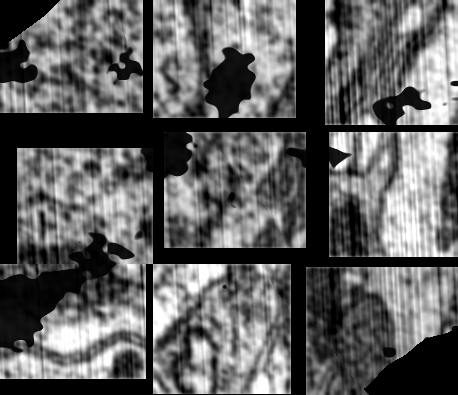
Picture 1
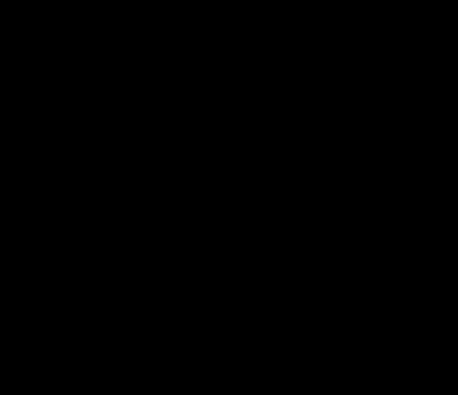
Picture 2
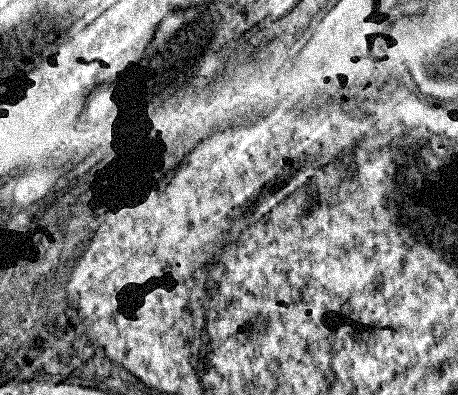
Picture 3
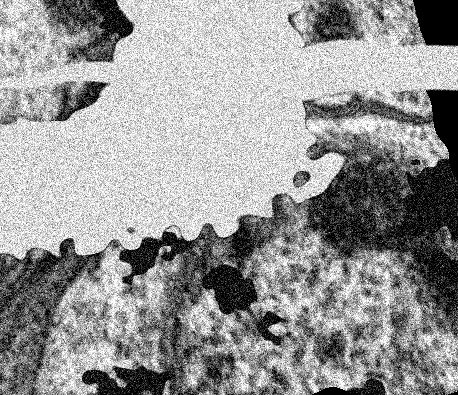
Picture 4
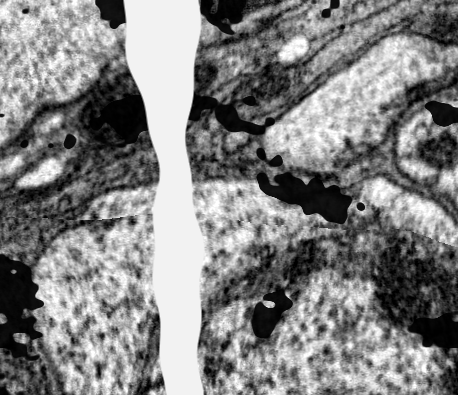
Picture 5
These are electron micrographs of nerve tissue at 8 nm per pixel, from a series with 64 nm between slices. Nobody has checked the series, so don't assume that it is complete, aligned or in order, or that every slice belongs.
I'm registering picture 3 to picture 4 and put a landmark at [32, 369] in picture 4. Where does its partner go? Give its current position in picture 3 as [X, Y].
[76, 258]

